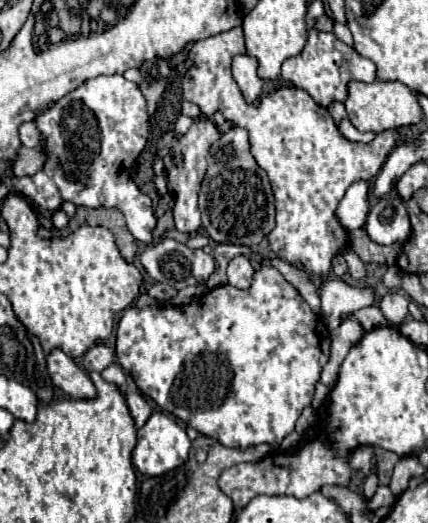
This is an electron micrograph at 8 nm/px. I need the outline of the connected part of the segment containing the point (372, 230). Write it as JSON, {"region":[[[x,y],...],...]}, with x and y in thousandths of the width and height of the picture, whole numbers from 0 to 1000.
{"region":[[[928,373],[890,377],[867,396],[853,438],[862,453],[886,468],[946,461],[960,446],[960,423],[956,423],[956,407],[942,380]]]}

